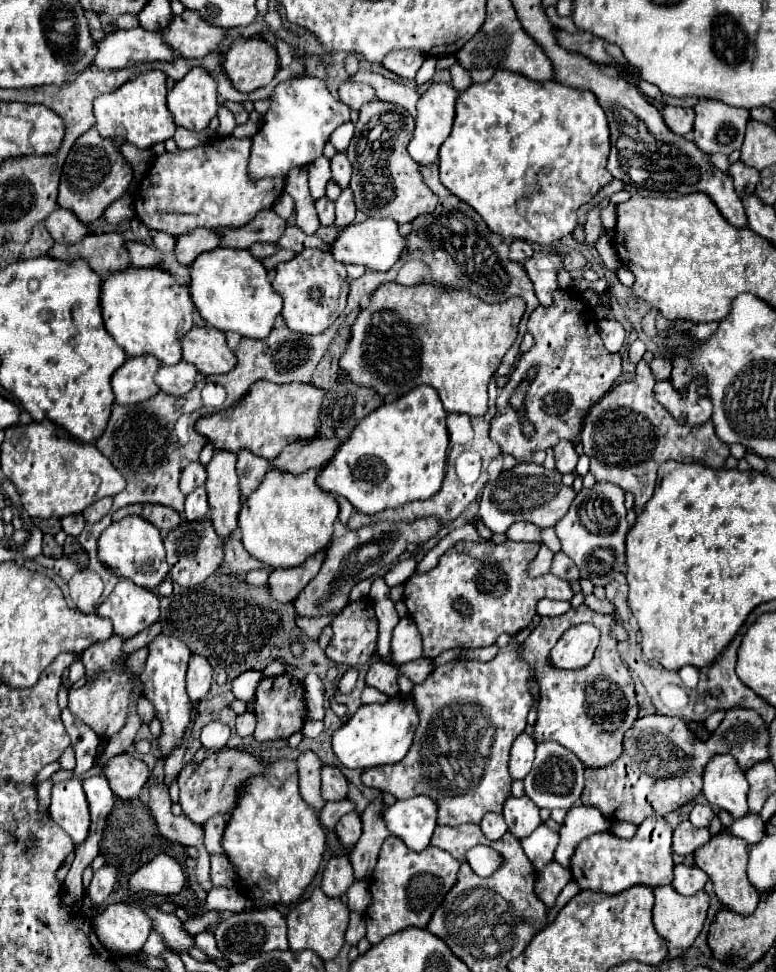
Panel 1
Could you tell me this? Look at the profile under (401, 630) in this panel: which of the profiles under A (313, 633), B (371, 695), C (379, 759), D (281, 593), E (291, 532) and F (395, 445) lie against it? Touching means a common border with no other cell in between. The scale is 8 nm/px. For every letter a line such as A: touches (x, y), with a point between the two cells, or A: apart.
A: apart
B: apart
C: apart
D: apart
E: apart
F: apart

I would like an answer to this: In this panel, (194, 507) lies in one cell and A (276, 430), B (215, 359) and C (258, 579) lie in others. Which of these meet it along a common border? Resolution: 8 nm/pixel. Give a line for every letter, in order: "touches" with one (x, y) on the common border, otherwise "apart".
A: apart
B: apart
C: apart

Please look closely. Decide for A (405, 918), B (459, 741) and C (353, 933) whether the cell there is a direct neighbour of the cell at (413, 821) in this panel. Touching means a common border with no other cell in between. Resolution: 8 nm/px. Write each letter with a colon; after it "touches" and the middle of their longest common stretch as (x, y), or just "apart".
A: touches (407, 846)
B: touches (426, 796)
C: apart

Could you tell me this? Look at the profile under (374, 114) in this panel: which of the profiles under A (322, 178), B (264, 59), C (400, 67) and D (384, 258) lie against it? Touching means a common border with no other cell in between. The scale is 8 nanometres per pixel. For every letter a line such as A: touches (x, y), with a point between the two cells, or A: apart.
A: apart
B: apart
C: apart
D: touches (385, 217)

